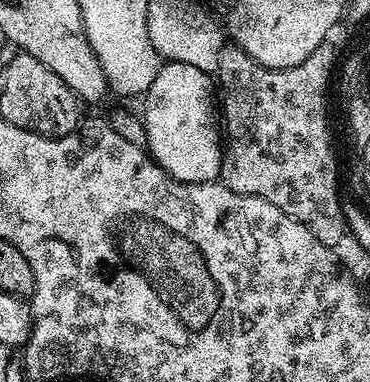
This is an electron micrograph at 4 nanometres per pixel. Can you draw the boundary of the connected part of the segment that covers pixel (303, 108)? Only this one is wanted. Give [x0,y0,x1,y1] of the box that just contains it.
[216,42,348,249]

